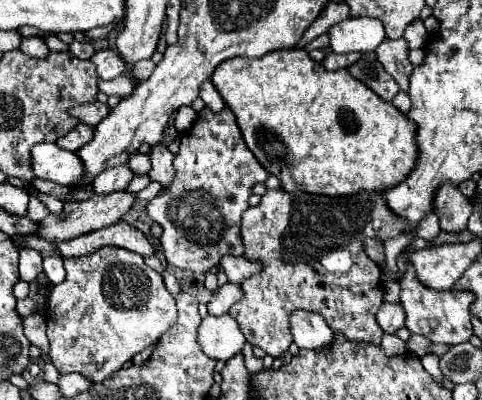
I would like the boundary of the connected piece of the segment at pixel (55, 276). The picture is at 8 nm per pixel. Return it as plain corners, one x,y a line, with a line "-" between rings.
45,257
43,259
43,271
47,279
57,285
65,279
65,267
63,267
63,257

